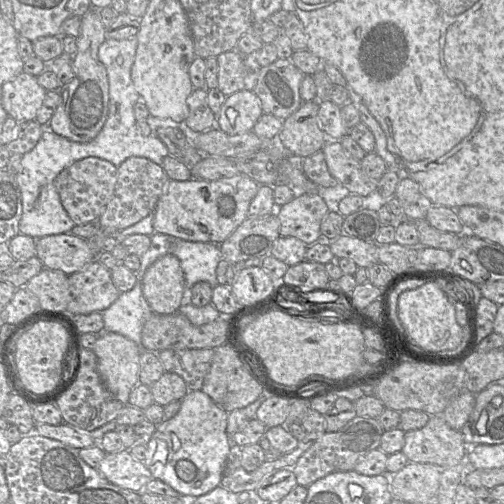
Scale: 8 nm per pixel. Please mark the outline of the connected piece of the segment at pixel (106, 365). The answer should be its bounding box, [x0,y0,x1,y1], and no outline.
[93,331,141,406]

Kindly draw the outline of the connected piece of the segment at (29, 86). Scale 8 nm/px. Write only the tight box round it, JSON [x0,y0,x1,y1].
[1,72,47,123]

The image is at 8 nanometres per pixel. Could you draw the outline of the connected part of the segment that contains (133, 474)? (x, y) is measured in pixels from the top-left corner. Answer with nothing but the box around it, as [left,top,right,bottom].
[98,449,153,492]

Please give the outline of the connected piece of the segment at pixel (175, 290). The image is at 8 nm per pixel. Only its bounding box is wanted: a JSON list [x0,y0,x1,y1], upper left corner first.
[142,254,185,315]

